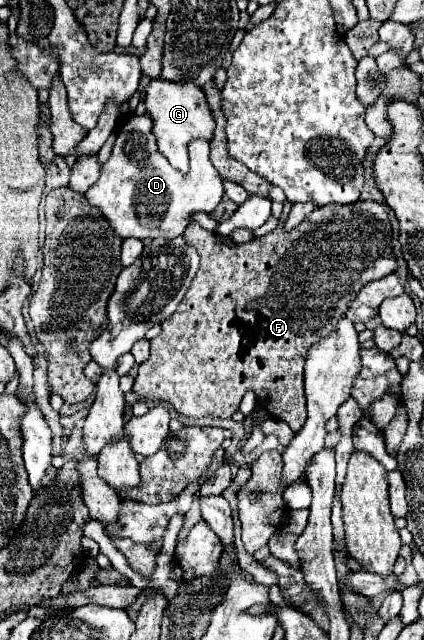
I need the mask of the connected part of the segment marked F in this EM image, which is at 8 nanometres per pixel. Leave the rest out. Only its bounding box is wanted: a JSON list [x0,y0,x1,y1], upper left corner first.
[134,201,398,431]

